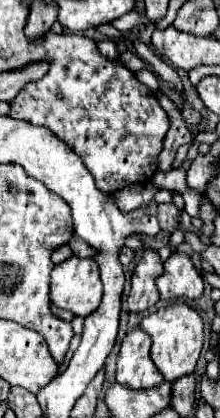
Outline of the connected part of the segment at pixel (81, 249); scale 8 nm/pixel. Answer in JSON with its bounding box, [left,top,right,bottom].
[68,237,98,257]

